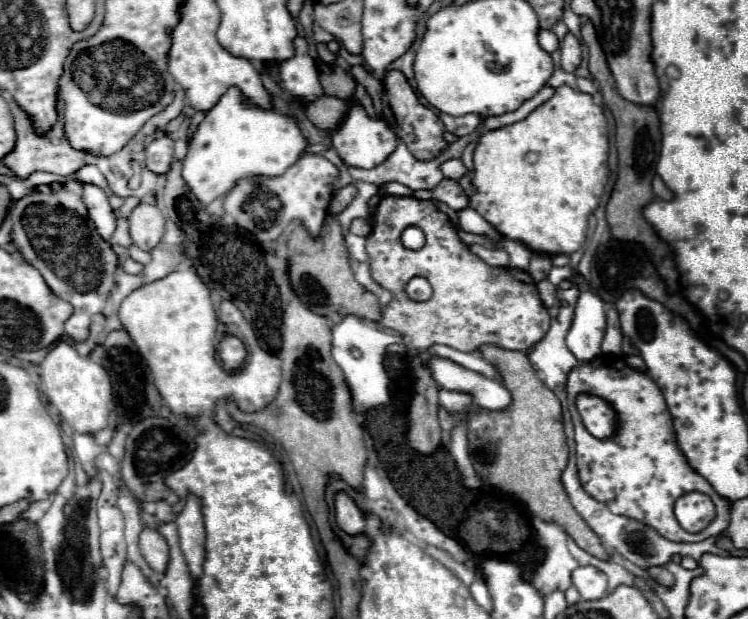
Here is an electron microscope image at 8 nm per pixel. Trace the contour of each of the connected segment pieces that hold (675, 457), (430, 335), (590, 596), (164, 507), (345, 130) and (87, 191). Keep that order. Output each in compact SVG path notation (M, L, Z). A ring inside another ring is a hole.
M598 355L588 363L576 365L568 373L566 393L576 433L578 477L590 497L608 505L608 509L616 515L650 525L670 541L704 541L708 537L720 535L728 527L732 503L720 497L706 479L700 479L700 475L696 475L696 471L684 463L684 455L680 455L680 449L676 447L676 435L672 435L672 419L668 419L664 397L646 373L626 365L624 357L620 355ZM580 391L604 395L604 399L608 399L612 407L620 411L624 427L620 427L612 439L604 439L604 443L600 443L600 439L592 439L592 435L584 431L580 415L576 415L576 395ZM688 491L702 491L716 505L716 519L700 533L686 533L680 529L674 517L674 501Z
M384 195L380 205L376 207L372 233L366 237L366 251L370 255L370 271L374 281L378 281L384 289L394 293L394 299L386 305L382 319L376 321L376 327L398 331L408 355L418 355L422 351L428 351L436 343L450 345L458 351L476 351L484 343L492 343L510 351L528 351L546 335L550 327L550 315L538 297L534 279L520 269L490 267L480 257L472 255L468 247L460 241L448 217L442 211L438 211L430 201ZM410 225L422 229L426 235L426 245L418 251L404 249L402 245L402 231ZM412 277L426 277L430 281L434 295L426 303L416 303L406 295L404 289Z
M578 567L574 573L572 573L572 583L574 587L580 591L582 599L588 599L588 601L596 601L600 597L606 595L606 585L608 585L608 579L602 571L598 571L596 567Z
M164 501L156 503L156 513L154 515L156 515L158 523L168 523L168 521L174 521L176 519L176 515L172 513L172 507L168 503L164 503Z
M352 103L350 111L346 115L346 119L342 121L340 129L332 133L332 141L334 141L334 149L338 153L338 157L352 165L352 167L376 167L376 163L382 163L394 149L396 149L396 135L390 131L390 127L382 121L376 121L372 117L366 115L364 107Z
M84 185L84 203L88 207L88 217L104 241L110 241L116 231L116 213L110 207L104 191L96 185Z

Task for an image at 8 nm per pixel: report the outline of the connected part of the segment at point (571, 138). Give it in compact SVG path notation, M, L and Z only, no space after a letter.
M558 87L556 95L542 103L526 119L480 135L474 149L472 209L476 209L502 237L520 241L534 253L570 255L582 247L588 217L598 207L608 183L608 147L604 109L596 105L588 93Z

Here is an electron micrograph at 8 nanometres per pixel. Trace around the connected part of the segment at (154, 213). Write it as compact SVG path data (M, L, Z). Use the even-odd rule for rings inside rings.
M140 203L128 217L130 237L142 251L152 251L164 235L164 219L154 205Z

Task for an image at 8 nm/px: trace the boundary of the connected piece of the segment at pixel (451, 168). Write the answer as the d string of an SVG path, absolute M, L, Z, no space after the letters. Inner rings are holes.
M448 159L440 165L440 171L444 173L444 177L448 179L460 179L466 173L466 167L462 165L460 159Z

